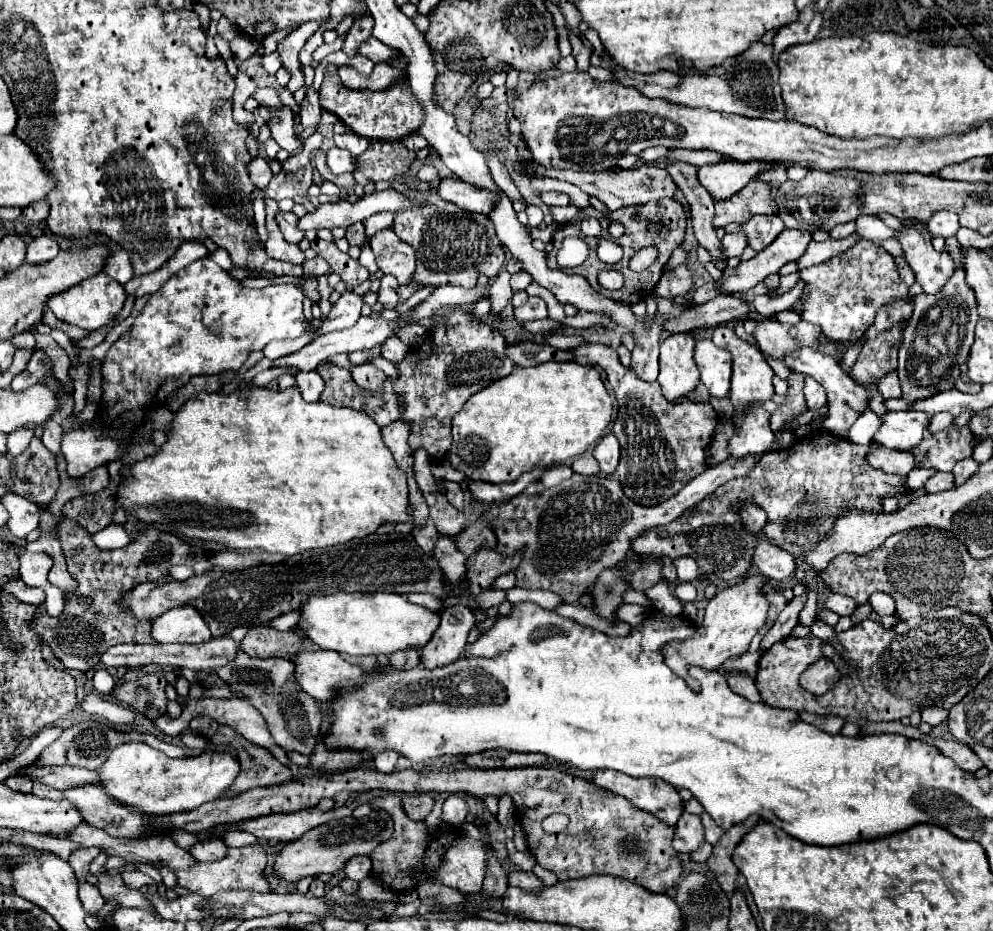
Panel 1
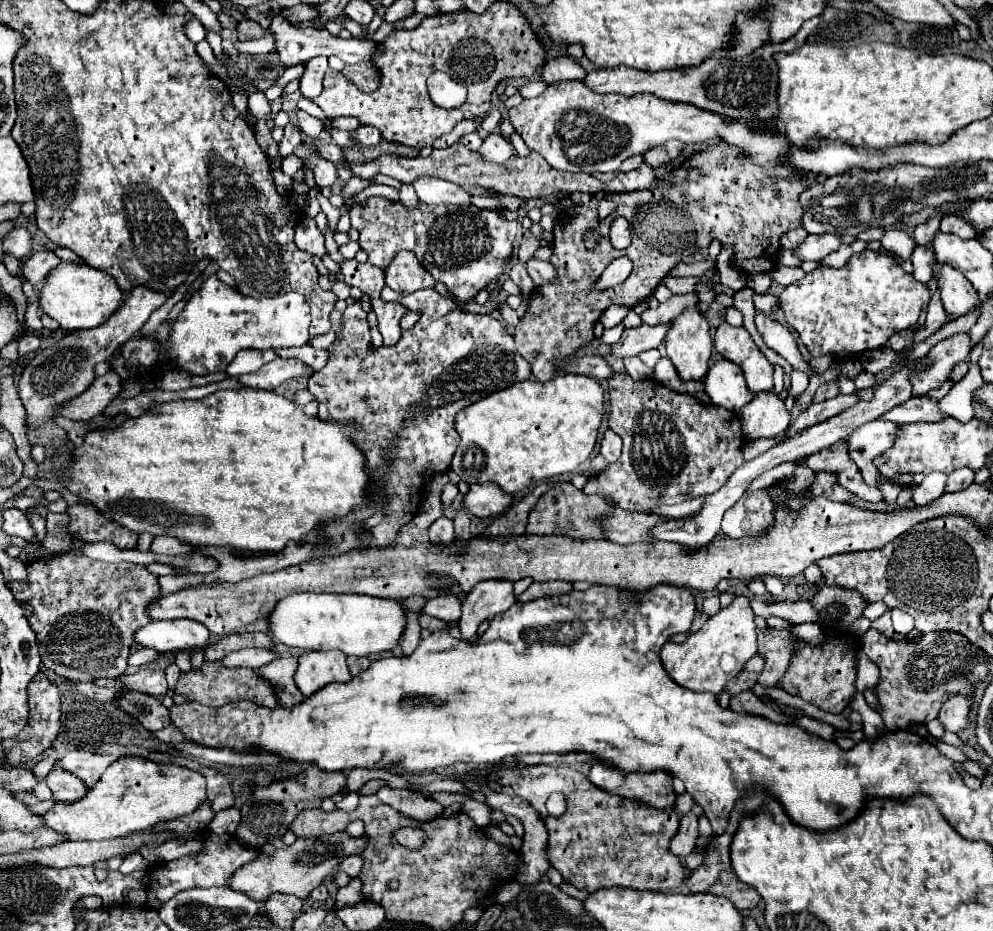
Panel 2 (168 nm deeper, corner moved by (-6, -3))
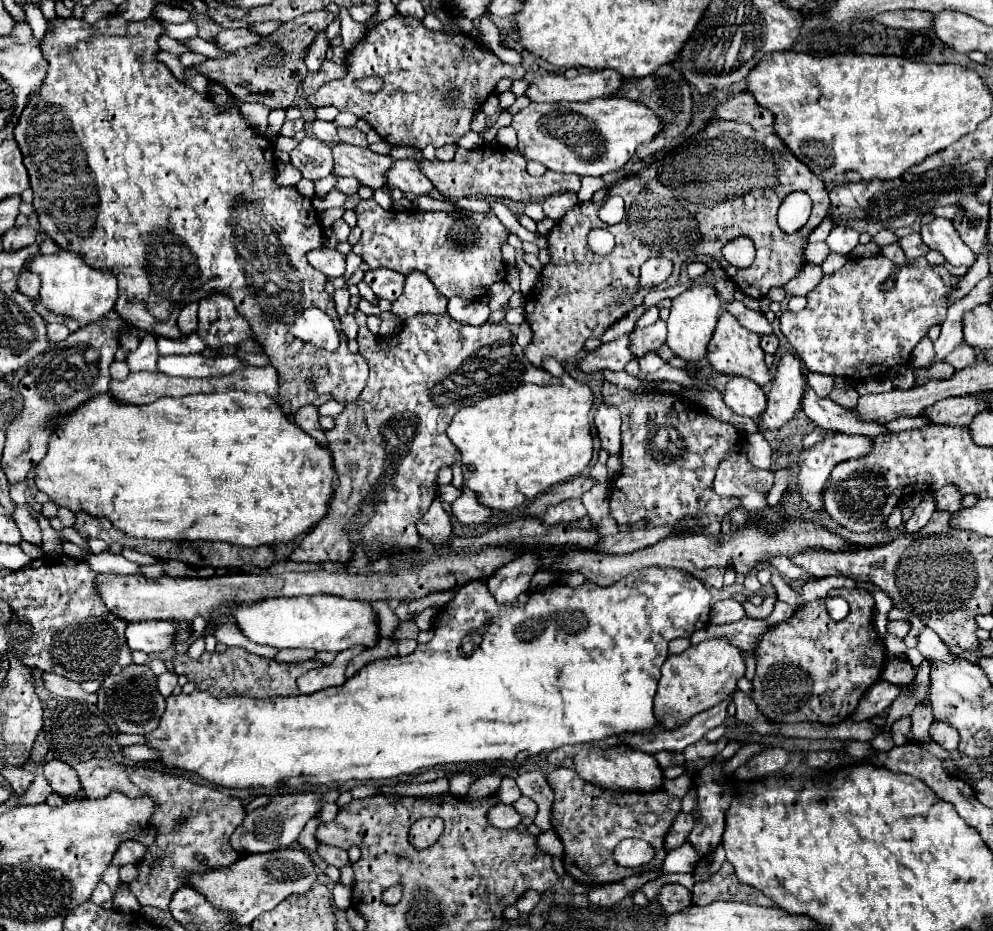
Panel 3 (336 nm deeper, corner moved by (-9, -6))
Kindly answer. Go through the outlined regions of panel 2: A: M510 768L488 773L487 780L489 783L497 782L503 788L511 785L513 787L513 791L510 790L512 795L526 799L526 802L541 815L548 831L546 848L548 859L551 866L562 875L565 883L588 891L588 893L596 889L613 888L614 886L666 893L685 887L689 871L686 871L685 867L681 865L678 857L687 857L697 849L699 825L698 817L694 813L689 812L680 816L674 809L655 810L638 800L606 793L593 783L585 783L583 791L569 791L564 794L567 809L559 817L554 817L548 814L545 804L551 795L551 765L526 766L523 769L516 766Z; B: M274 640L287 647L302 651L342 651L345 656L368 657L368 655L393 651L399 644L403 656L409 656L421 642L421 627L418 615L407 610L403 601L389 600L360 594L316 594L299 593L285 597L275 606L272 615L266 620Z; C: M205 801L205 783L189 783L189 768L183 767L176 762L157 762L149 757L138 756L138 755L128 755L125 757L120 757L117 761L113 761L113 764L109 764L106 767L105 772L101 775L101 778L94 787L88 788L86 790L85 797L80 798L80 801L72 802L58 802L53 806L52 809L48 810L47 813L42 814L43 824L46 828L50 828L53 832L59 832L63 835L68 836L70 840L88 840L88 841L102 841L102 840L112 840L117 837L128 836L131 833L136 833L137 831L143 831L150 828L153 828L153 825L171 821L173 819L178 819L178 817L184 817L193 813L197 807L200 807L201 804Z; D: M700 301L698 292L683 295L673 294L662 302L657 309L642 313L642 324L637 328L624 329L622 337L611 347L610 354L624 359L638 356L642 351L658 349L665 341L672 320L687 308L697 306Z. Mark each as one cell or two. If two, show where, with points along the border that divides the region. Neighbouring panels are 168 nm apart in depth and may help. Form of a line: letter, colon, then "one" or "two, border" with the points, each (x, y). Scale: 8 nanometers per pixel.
A: two, border (680, 816), (676, 833), (668, 844), (669, 849), (677, 858)
B: two, border (407, 610), (407, 619), (401, 632), (400, 643)
C: one
D: two, border (671, 321), (653, 325), (642, 322)

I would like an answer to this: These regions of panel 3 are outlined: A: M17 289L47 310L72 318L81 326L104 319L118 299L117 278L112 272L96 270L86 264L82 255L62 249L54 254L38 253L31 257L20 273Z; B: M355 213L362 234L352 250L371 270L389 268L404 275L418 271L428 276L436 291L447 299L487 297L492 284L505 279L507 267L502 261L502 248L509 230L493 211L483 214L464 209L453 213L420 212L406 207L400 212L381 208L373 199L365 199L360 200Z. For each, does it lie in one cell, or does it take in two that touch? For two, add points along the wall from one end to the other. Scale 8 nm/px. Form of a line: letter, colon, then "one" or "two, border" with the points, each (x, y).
A: two, border (25, 268), (32, 271), (39, 278), (38, 301)
B: one

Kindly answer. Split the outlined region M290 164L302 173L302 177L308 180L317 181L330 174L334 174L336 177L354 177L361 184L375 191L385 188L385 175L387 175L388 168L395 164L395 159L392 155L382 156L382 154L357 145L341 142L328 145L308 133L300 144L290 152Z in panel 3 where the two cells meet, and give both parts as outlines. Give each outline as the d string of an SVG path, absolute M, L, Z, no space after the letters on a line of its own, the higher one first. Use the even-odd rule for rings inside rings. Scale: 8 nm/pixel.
M308 133L290 152L290 164L299 170L305 179L317 181L319 178L326 178L333 174L331 145Z
M346 143L331 145L336 177L354 177L373 191L385 188L388 168L395 164L392 155L382 156L368 148Z

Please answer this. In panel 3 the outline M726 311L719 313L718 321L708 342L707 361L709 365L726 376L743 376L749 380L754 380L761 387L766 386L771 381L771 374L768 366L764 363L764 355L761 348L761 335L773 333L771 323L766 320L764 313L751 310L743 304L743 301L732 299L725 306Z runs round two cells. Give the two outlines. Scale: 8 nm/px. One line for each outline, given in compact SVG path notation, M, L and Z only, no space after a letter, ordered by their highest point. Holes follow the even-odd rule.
M732 299L725 306L725 309L729 314L732 314L738 319L740 324L744 326L744 329L751 330L751 332L768 335L773 333L771 323L766 320L764 313L751 310L743 304L743 301Z
M729 312L719 313L712 339L708 342L706 359L710 362L709 365L720 374L731 377L743 376L743 378L754 380L756 384L763 387L771 381L769 368L764 363L764 355L760 334L744 329L738 319Z

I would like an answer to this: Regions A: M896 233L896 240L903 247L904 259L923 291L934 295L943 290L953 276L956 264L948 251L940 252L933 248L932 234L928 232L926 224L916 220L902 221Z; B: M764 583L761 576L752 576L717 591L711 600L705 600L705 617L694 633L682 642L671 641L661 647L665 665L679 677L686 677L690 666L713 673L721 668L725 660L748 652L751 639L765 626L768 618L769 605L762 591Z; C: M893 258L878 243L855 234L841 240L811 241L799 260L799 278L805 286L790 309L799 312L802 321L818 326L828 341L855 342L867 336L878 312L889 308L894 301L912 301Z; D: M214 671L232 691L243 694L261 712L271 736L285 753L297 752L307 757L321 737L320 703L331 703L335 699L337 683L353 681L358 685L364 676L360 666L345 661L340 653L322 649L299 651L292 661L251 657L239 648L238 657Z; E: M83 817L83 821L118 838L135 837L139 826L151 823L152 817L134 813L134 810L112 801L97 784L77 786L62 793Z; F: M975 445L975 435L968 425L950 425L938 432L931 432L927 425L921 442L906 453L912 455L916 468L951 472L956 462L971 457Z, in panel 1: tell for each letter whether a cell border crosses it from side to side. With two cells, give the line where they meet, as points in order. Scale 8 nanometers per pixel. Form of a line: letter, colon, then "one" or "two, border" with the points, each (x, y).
A: one
B: one
C: two, border (860, 239), (845, 251), (821, 263), (805, 267), (801, 270)
D: two, border (294, 661), (295, 680), (306, 693), (319, 703)
E: one
F: one

